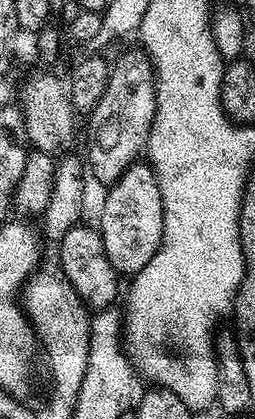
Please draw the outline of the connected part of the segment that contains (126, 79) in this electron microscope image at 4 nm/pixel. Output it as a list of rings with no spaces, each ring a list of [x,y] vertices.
[[[135,47],[129,51],[128,55],[121,61],[120,65],[116,64],[111,68],[110,76],[108,78],[108,86],[106,91],[102,91],[102,99],[98,99],[98,103],[95,107],[92,108],[92,112],[87,114],[86,121],[88,121],[88,155],[86,154],[87,164],[92,166],[94,175],[97,176],[97,179],[104,184],[104,186],[111,187],[119,181],[120,177],[123,176],[124,172],[129,169],[134,164],[137,164],[138,158],[136,157],[145,152],[148,136],[152,130],[152,120],[156,114],[156,83],[154,80],[154,74],[152,72],[152,62],[149,61],[147,54],[144,52],[143,48]]]

